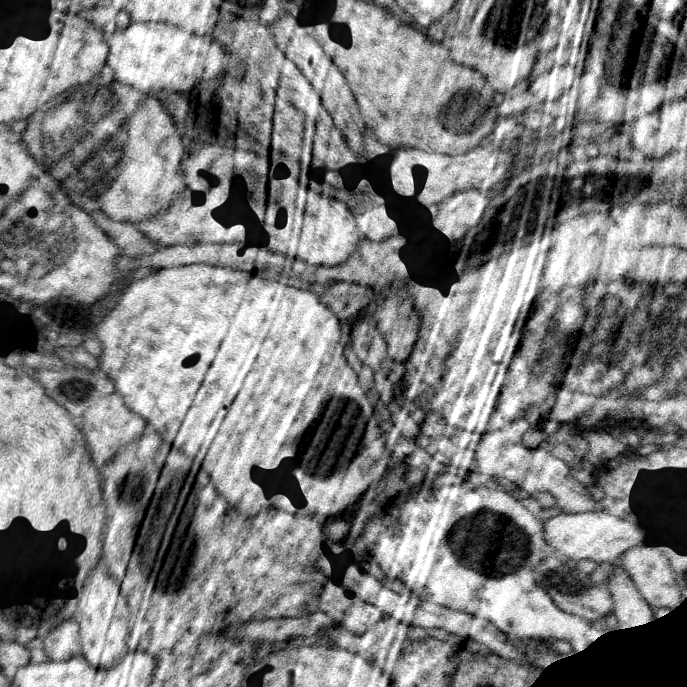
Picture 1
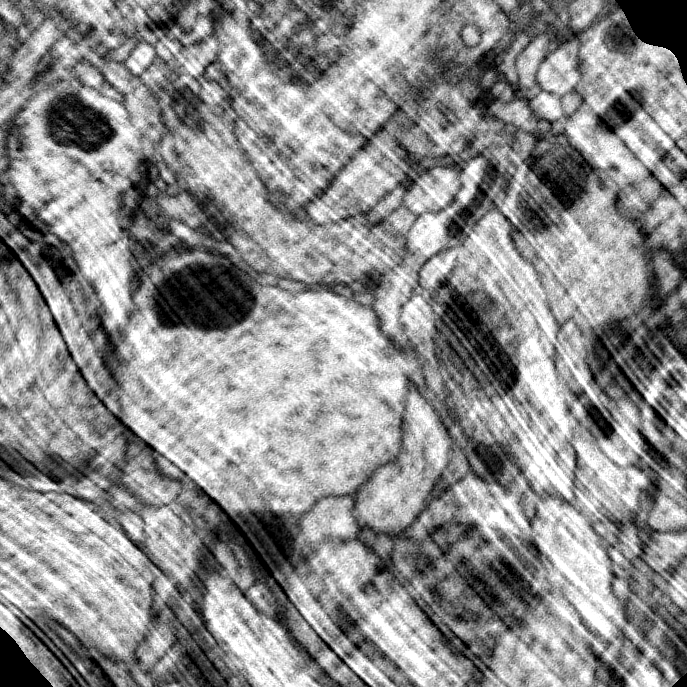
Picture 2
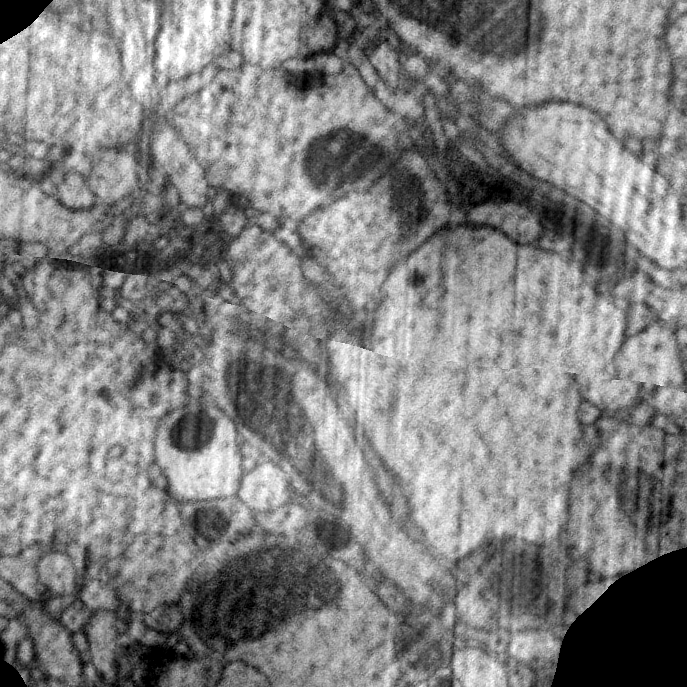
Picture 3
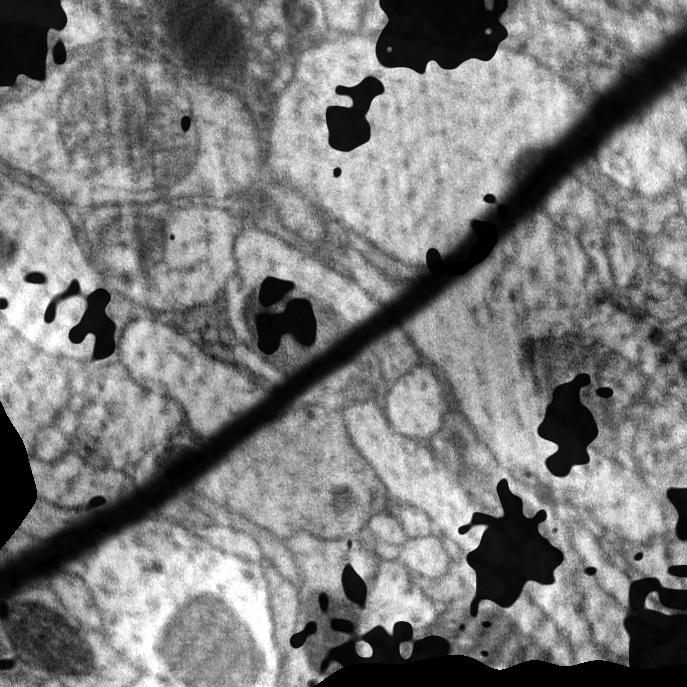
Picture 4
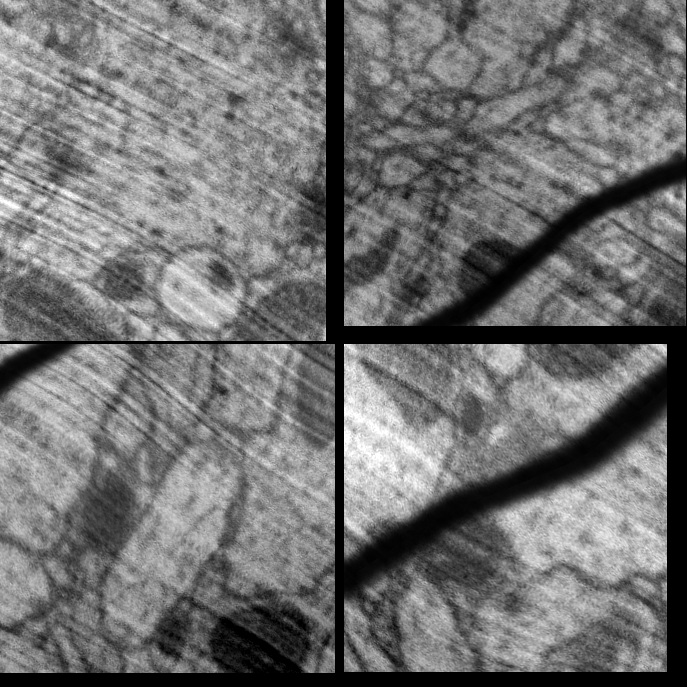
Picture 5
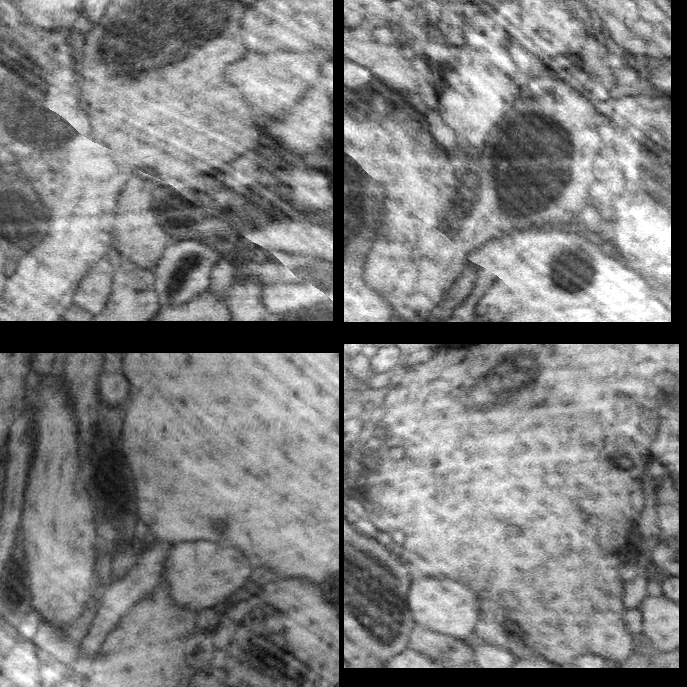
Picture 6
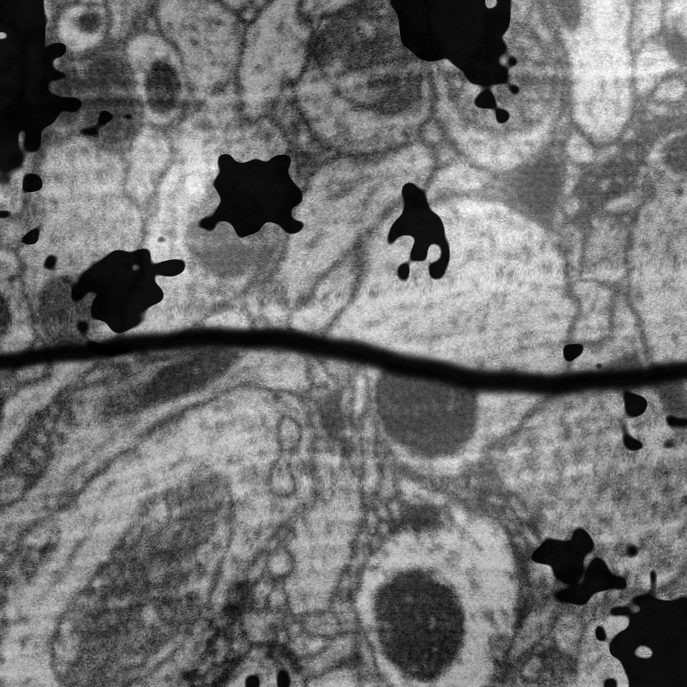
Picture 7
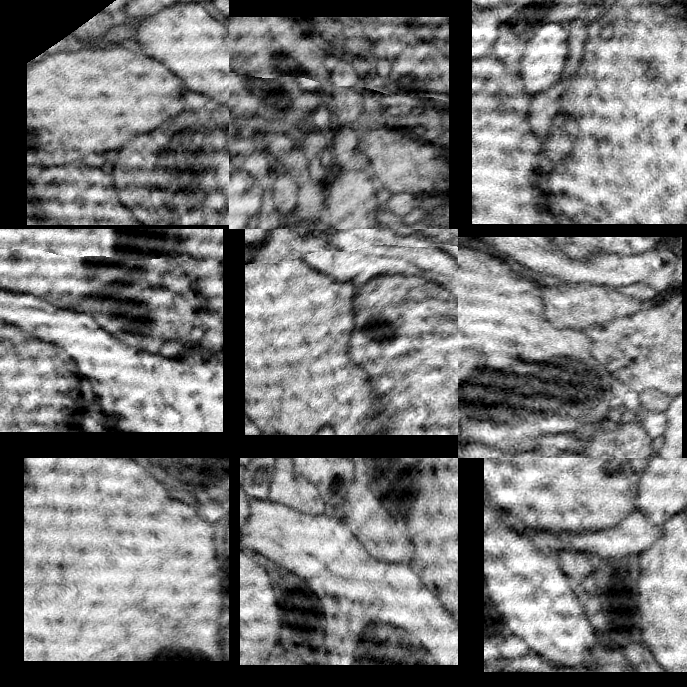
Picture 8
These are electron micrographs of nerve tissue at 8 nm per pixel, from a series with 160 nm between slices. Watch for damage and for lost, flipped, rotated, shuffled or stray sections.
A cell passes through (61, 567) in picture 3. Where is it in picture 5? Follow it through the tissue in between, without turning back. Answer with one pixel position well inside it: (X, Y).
(30, 156)

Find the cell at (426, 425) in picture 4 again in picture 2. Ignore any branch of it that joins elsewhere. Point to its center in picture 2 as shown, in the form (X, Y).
(436, 188)

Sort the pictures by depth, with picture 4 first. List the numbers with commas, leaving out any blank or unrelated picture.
4, 1, 7, 2, 8, 6, 5, 3

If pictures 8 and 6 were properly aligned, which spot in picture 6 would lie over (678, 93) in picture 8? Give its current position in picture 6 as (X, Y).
(521, 499)

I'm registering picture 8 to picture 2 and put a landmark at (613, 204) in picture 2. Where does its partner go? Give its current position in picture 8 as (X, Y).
(560, 337)

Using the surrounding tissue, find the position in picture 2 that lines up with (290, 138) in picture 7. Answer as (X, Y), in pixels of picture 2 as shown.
(490, 451)

